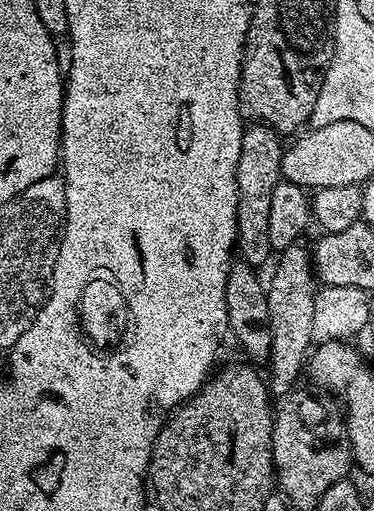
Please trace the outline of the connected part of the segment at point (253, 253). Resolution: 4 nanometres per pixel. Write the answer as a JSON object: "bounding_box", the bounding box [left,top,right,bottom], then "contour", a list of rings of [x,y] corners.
{"bounding_box":[236,123,284,267],"contour":[[[251,123],[242,130],[239,164],[236,168],[236,248],[242,260],[254,267],[261,267],[273,251],[268,235],[268,220],[271,217],[272,192],[282,180],[281,161],[284,150],[279,141],[280,136],[267,125]]]}

